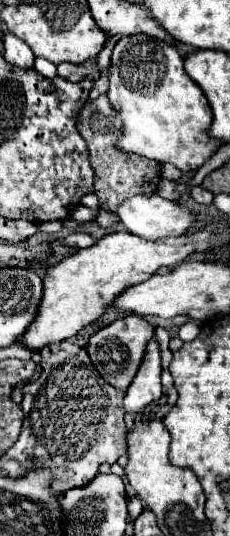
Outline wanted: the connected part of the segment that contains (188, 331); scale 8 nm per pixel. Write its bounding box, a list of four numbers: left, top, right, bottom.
[178,320,200,342]

